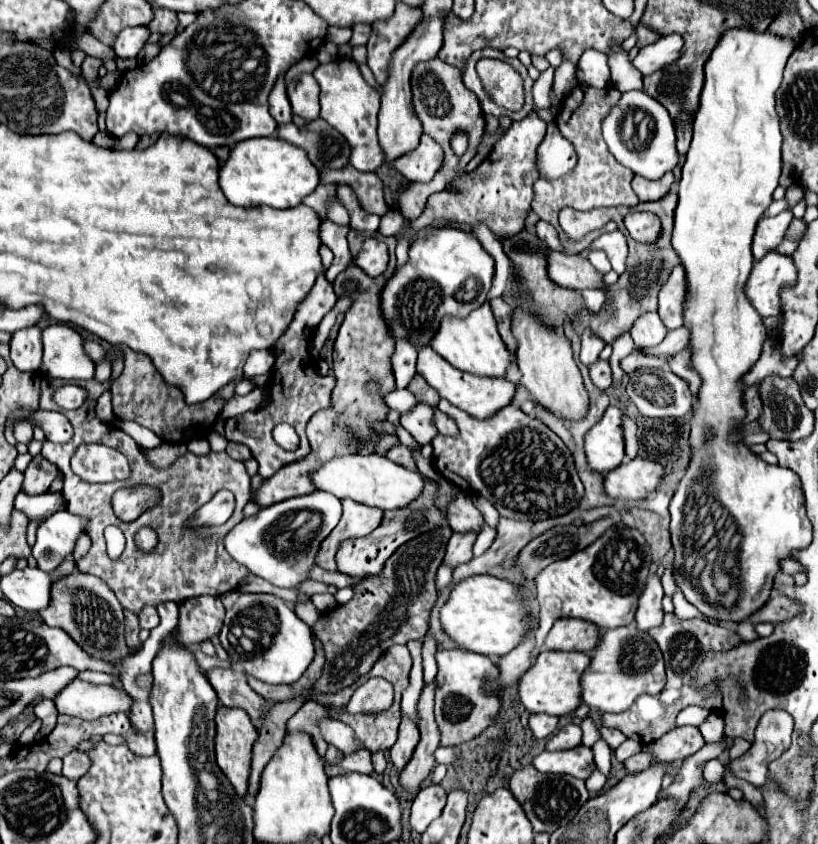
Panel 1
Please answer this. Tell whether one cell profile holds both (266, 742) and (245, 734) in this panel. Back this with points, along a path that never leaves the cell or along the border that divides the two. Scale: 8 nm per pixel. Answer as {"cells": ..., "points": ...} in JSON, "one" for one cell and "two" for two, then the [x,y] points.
{"cells":"two","points":[[246,798],[249,774],[251,769],[252,747],[255,743],[255,740],[257,739],[256,724]]}

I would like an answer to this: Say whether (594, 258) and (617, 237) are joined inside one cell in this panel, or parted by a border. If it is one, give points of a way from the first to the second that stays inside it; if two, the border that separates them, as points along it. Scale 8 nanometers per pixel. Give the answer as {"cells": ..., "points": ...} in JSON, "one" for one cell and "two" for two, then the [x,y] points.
{"cells":"two","points":[[592,249],[604,250],[606,252],[606,255],[608,256],[608,259],[610,260],[612,269]]}

